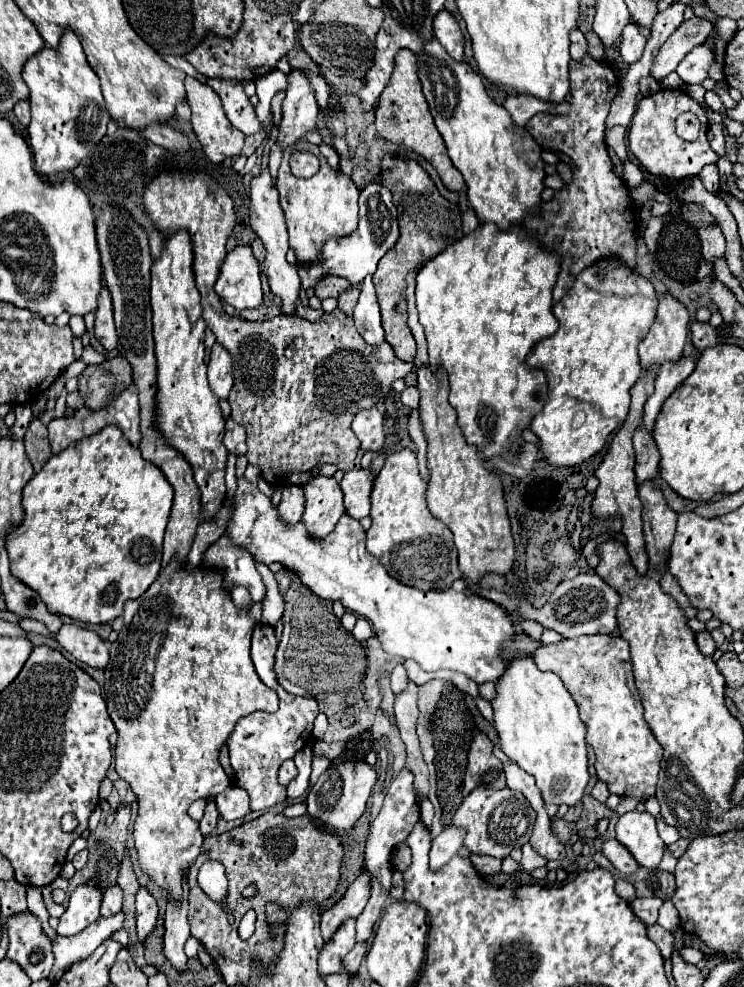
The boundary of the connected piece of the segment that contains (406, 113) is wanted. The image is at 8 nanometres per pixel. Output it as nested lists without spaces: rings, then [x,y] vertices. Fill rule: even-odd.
[[[400,49],[396,53],[396,63],[394,63],[394,73],[390,77],[388,87],[380,95],[380,103],[376,107],[376,131],[398,145],[406,145],[408,149],[420,153],[440,175],[442,183],[450,191],[460,191],[464,187],[464,179],[460,171],[452,165],[450,157],[446,155],[446,145],[442,137],[436,131],[434,119],[428,111],[428,103],[422,95],[422,87],[416,75],[416,57],[410,49]]]

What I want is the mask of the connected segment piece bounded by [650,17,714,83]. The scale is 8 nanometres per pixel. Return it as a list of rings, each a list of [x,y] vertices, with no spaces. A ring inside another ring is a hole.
[[[692,17],[690,21],[684,21],[660,47],[658,55],[654,57],[650,77],[654,77],[654,81],[660,83],[668,73],[672,73],[678,67],[678,63],[684,59],[684,55],[690,49],[702,45],[708,39],[712,29],[714,25],[700,17]]]

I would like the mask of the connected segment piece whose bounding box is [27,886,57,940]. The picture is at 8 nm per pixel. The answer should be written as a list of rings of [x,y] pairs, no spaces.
[[[27,887],[27,906],[31,913],[34,913],[41,921],[46,935],[51,939],[57,936],[56,930],[49,925],[49,913],[44,905],[42,898],[42,889],[40,887]]]

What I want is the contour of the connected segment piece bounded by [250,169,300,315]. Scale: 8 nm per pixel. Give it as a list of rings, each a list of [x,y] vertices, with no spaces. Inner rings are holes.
[[[260,171],[256,177],[252,177],[250,183],[250,227],[252,231],[260,237],[266,249],[266,259],[262,263],[262,273],[268,277],[268,285],[274,295],[282,299],[282,313],[294,315],[294,305],[300,299],[300,277],[296,265],[290,265],[286,261],[286,251],[288,251],[288,231],[286,231],[286,221],[284,213],[280,209],[280,197],[276,189],[276,181],[272,179],[270,171]]]

